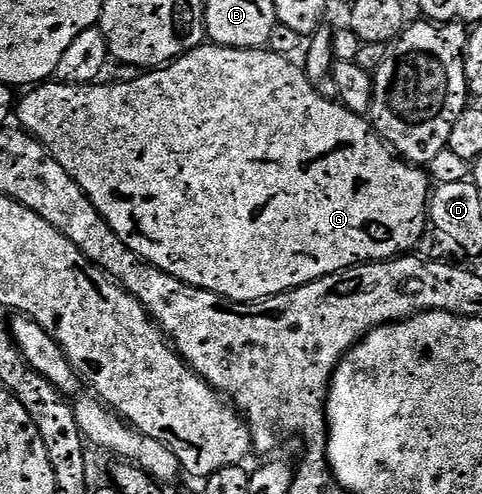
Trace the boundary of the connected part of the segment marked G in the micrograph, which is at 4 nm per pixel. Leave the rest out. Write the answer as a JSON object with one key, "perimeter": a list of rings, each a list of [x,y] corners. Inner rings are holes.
{"perimeter":[[[204,43],[198,45],[196,49],[189,50],[185,55],[181,55],[169,65],[140,72],[138,75],[135,75],[139,77],[133,78],[132,81],[119,81],[116,85],[103,85],[104,83],[96,83],[94,85],[40,84],[28,92],[31,93],[28,97],[20,96],[18,98],[17,121],[19,117],[20,122],[18,121],[18,124],[46,147],[53,155],[53,159],[57,159],[57,163],[61,163],[61,167],[65,167],[65,171],[69,171],[69,175],[83,188],[85,195],[93,203],[93,207],[97,207],[97,211],[109,223],[109,227],[117,235],[117,239],[121,239],[121,243],[125,243],[125,247],[129,247],[129,251],[136,253],[141,260],[149,262],[153,267],[157,267],[169,275],[173,275],[179,281],[185,282],[186,285],[192,285],[198,289],[215,293],[217,296],[225,297],[229,301],[242,301],[244,303],[248,301],[263,301],[267,297],[275,297],[278,293],[296,289],[305,283],[313,283],[325,275],[333,275],[337,271],[348,269],[364,261],[389,261],[392,257],[410,254],[414,250],[411,248],[422,239],[423,228],[428,228],[429,225],[429,202],[433,192],[433,181],[430,181],[423,174],[424,170],[420,166],[402,160],[399,154],[394,152],[391,146],[387,144],[386,140],[375,132],[370,120],[366,116],[349,111],[338,100],[328,99],[319,95],[313,89],[312,84],[309,83],[307,73],[304,70],[299,70],[293,62],[294,60],[291,57],[282,57],[281,55],[272,53],[266,47],[261,49],[234,49],[233,47],[225,47],[224,45]]]}

